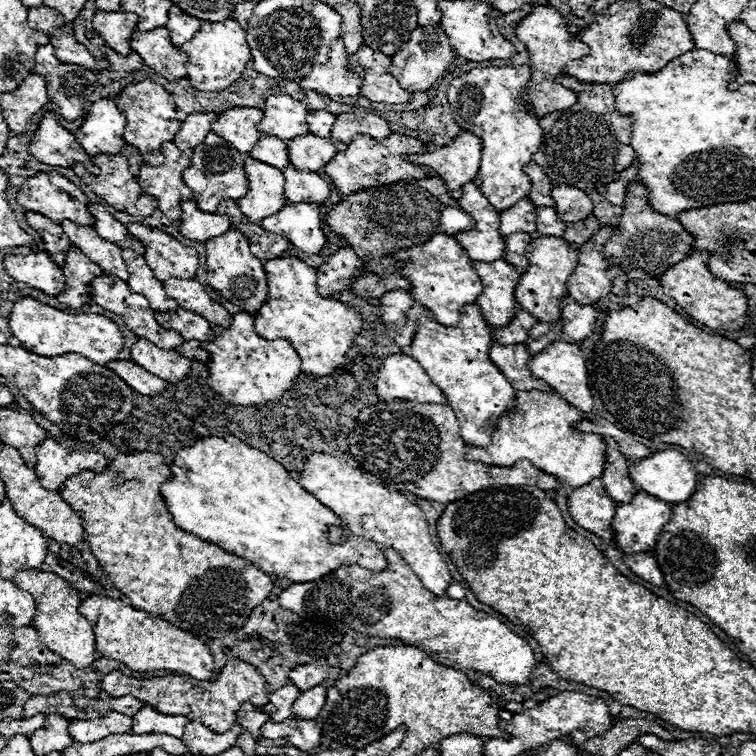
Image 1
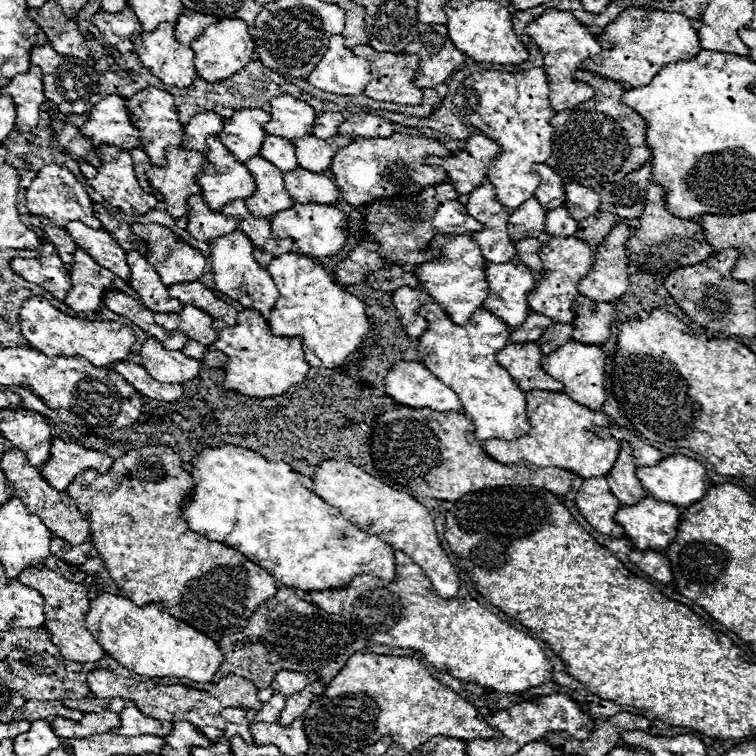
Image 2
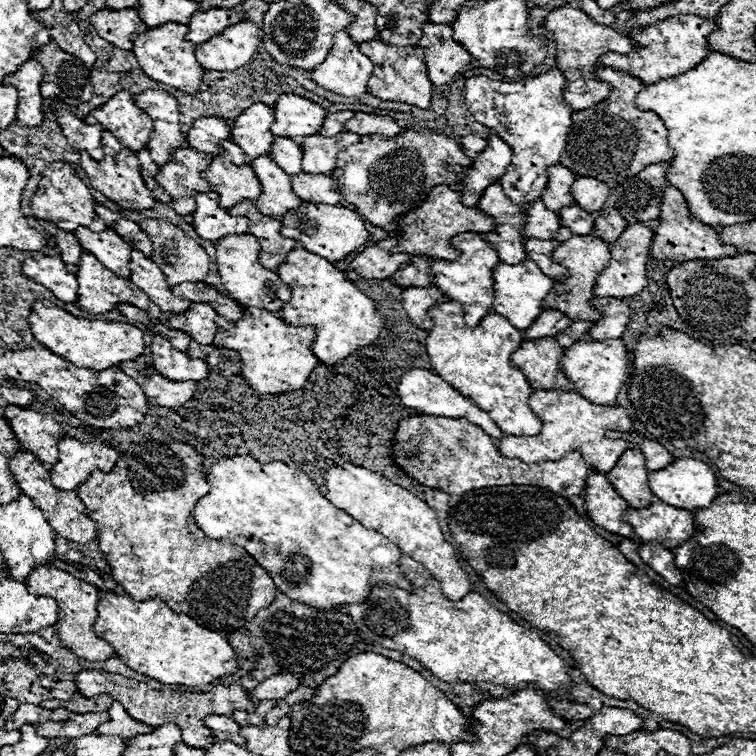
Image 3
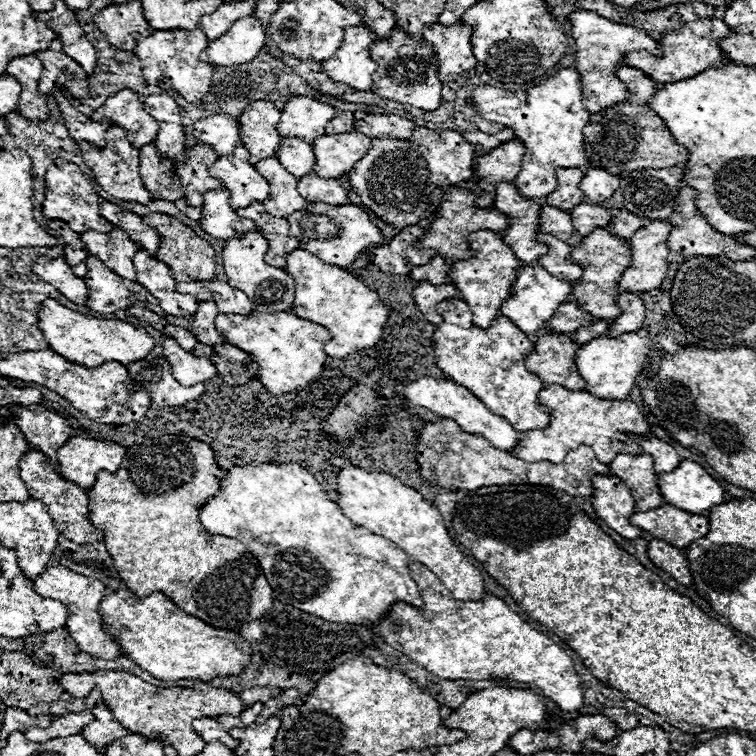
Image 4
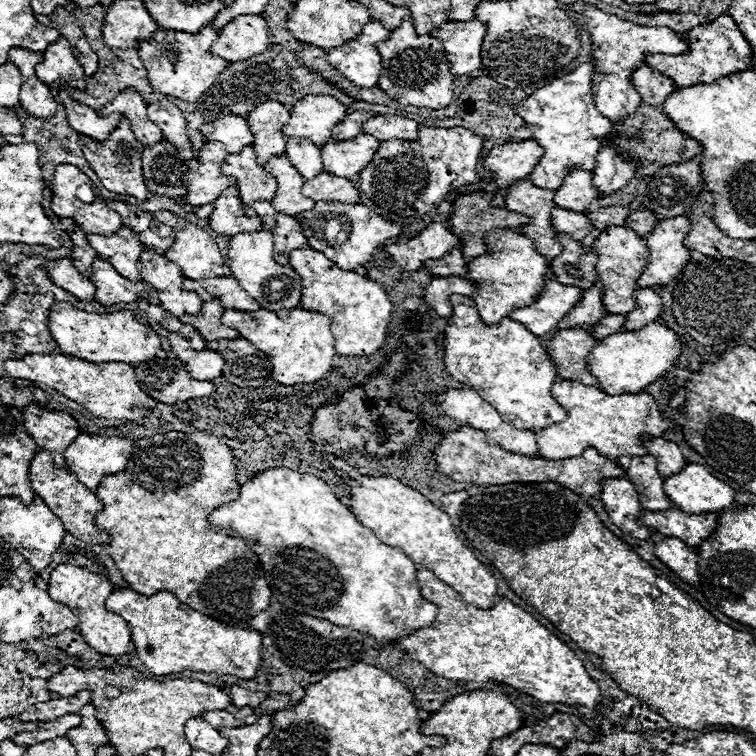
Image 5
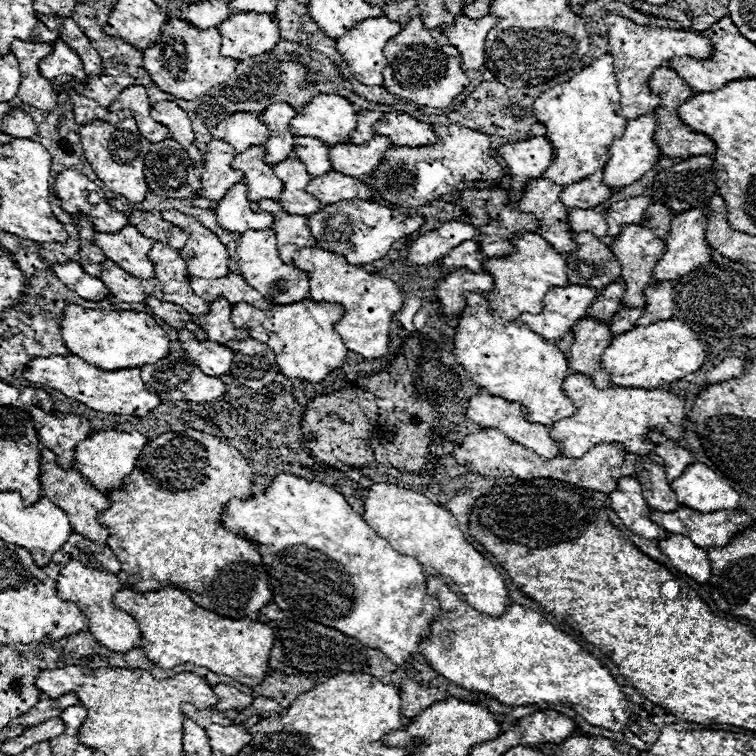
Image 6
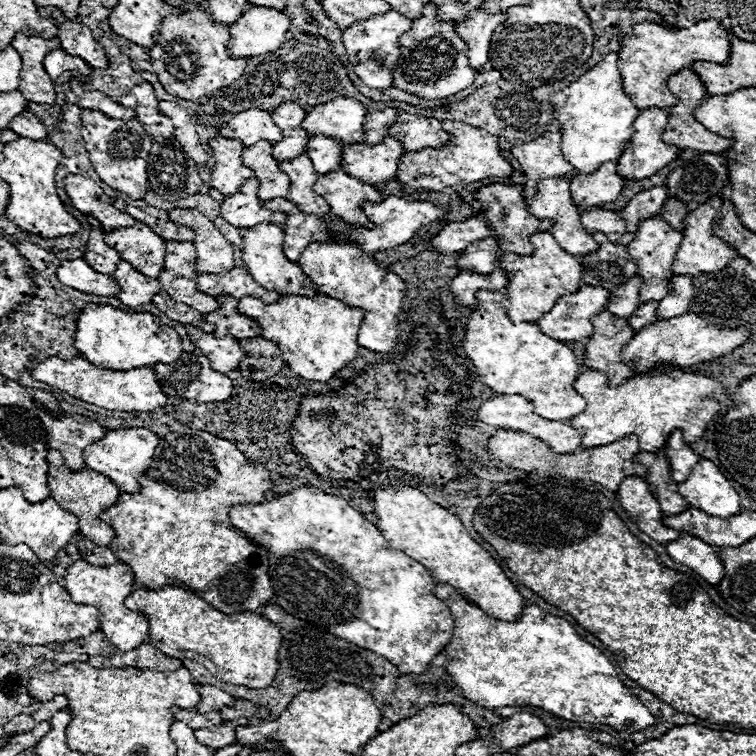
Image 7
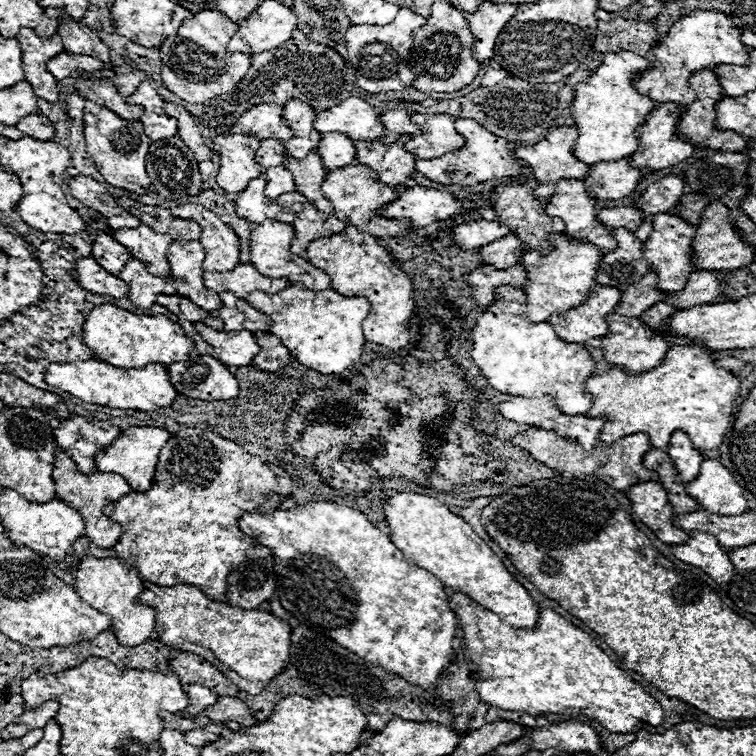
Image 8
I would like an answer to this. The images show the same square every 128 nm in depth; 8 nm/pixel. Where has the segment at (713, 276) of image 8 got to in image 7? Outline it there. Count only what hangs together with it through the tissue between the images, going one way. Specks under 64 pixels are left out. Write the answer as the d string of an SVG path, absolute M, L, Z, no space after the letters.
M674 276L670 280L670 292L658 302L656 316L658 320L668 320L688 312L688 304L692 302L692 280L690 276Z

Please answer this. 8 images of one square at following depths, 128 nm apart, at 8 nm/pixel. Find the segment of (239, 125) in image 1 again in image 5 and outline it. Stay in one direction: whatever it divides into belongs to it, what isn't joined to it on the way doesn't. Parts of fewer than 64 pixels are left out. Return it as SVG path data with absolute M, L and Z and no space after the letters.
M276 100L262 102L248 114L246 122L250 132L254 134L252 148L256 152L256 162L260 166L264 166L272 156L284 154L286 138L282 134L282 128L288 118L288 108Z

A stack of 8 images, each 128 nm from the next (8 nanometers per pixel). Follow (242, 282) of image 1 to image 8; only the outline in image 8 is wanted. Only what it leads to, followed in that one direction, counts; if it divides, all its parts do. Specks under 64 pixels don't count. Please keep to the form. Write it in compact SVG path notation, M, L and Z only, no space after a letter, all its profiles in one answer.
M264 220L264 224L258 224L252 232L250 232L250 264L262 274L262 276L270 276L270 278L286 278L288 284L298 284L304 286L308 290L328 290L330 288L330 278L328 274L320 272L318 268L314 268L308 260L292 256L290 252L290 244L294 238L294 228L292 224L276 224L276 220Z

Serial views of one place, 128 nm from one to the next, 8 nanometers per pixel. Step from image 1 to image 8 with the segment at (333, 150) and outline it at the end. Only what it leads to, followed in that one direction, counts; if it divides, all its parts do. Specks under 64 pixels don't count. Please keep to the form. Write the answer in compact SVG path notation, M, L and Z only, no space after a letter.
M408 136L398 138L392 144L382 144L378 140L372 140L368 144L354 144L356 146L356 164L368 166L374 174L378 174L378 180L390 186L404 184L412 172L414 172L414 154L408 154L404 150L404 142Z

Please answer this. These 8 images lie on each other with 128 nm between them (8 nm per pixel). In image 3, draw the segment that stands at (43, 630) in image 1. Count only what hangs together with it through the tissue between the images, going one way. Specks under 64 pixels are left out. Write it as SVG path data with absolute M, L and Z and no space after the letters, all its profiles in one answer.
M54 566L36 568L34 572L30 572L30 576L24 580L24 584L30 592L50 596L56 600L58 616L60 616L60 620L56 622L56 632L58 632L58 640L64 648L68 648L72 654L76 654L78 658L84 658L84 660L108 660L114 654L112 646L92 632L92 622L96 620L96 604L100 600L100 596L98 596L100 592L94 586L90 586Z

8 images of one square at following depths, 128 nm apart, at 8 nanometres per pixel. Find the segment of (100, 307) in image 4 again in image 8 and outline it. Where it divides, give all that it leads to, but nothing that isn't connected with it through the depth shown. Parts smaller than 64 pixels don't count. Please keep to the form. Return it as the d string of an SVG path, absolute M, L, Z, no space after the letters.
M128 260L118 278L128 284L128 300L136 308L150 308L158 294L174 294L174 284L168 278L160 280L158 276L148 276L138 260Z

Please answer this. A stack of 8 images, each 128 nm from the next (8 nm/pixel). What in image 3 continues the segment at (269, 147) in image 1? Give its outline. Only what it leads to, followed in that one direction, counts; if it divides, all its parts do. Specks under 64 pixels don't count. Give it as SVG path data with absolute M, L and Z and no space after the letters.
M276 138L268 156L286 172L286 174L298 174L302 170L302 146L294 140Z

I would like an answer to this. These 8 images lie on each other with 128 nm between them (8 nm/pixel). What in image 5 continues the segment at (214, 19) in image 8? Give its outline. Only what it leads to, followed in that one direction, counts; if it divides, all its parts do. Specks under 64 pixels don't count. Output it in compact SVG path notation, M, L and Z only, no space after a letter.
M202 28L196 36L188 36L188 32L156 30L152 34L152 40L142 40L138 44L138 56L148 68L148 80L152 88L156 88L160 94L168 94L184 102L196 102L200 94L212 88L216 76L228 66L226 60L220 60L210 52L216 36L218 32L212 32L212 28Z

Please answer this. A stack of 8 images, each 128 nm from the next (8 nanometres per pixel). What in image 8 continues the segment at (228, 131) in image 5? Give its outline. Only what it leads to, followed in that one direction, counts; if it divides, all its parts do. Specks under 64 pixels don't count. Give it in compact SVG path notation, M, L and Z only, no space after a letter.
M258 104L246 110L234 126L230 126L232 134L254 136L256 140L290 140L292 130L282 122L282 106L276 104Z

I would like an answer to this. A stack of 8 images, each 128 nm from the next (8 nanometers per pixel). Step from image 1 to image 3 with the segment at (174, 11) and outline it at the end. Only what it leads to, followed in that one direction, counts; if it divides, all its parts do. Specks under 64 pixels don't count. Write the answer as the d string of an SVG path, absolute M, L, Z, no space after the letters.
M212 8L208 12L196 12L192 14L192 22L188 24L190 32L186 34L186 40L194 42L194 44L202 44L206 42L210 36L222 32L224 28L236 24L244 20L242 14L238 10L228 10L228 8Z

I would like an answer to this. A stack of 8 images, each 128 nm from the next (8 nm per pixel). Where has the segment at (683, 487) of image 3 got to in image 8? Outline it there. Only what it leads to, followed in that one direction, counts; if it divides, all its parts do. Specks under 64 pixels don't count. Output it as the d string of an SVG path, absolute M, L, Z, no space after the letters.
M704 460L694 482L686 484L686 492L710 514L736 516L746 512L746 498L734 476L716 460Z

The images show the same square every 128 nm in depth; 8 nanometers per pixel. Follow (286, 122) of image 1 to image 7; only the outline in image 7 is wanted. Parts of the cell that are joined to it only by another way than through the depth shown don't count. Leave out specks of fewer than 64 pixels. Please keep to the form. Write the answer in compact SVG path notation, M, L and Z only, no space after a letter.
M334 98L326 104L314 106L306 112L302 128L310 134L322 134L342 144L356 144L364 140L364 118L368 110L354 98Z

